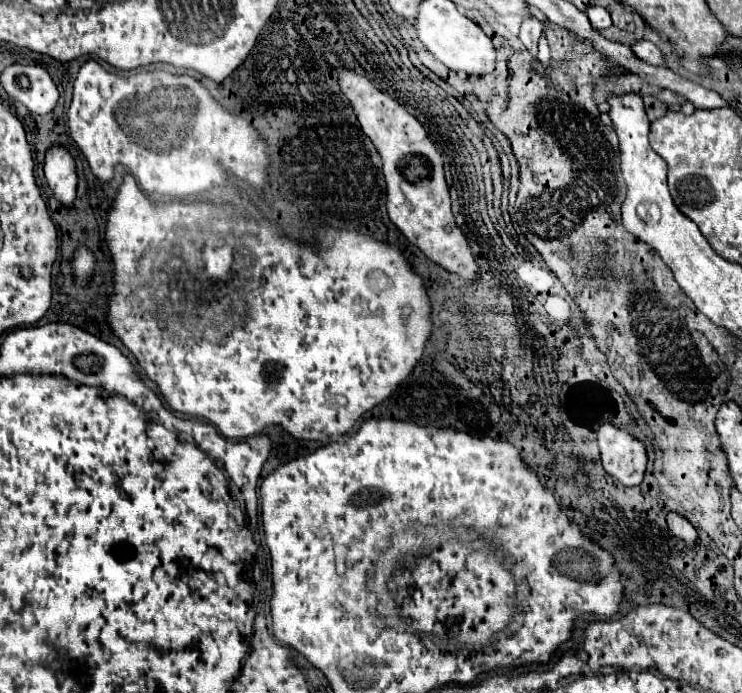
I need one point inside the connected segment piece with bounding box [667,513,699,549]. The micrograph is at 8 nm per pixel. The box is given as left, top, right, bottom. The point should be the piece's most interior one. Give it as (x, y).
(681, 528)

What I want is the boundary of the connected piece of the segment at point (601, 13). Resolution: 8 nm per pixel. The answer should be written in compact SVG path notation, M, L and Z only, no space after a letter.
M589 7L587 17L589 17L593 29L597 29L597 31L603 31L603 29L611 27L611 15L603 7Z

